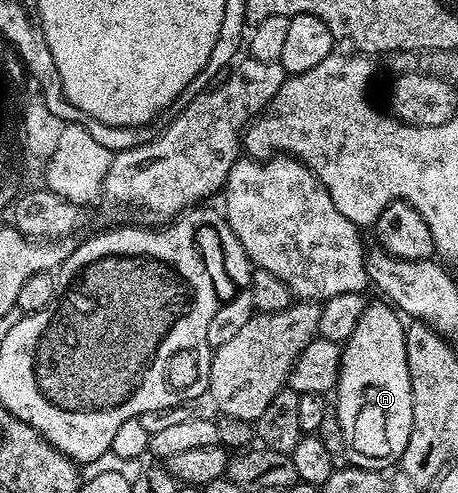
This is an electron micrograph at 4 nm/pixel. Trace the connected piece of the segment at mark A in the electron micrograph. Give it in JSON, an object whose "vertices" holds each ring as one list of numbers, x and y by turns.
{"vertices":[[379,302,372,306,370,303,364,309,357,326,342,343,333,409,339,414,341,432,345,432,349,443,350,465,383,472,390,462,398,463,402,459,409,444,413,408,405,326,399,323,400,315,390,305]]}

